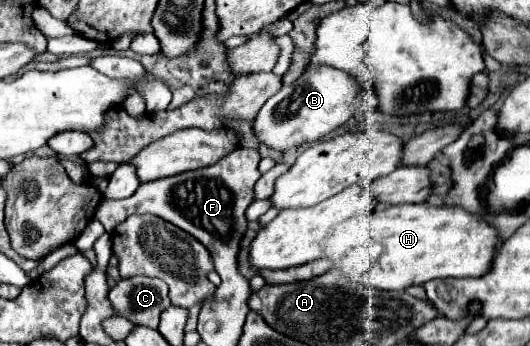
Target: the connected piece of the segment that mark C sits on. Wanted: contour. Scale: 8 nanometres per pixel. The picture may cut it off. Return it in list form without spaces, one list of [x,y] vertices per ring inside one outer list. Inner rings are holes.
[[[148,276],[120,278],[108,298],[124,318],[148,328],[158,328],[160,314],[172,304],[166,282]]]

